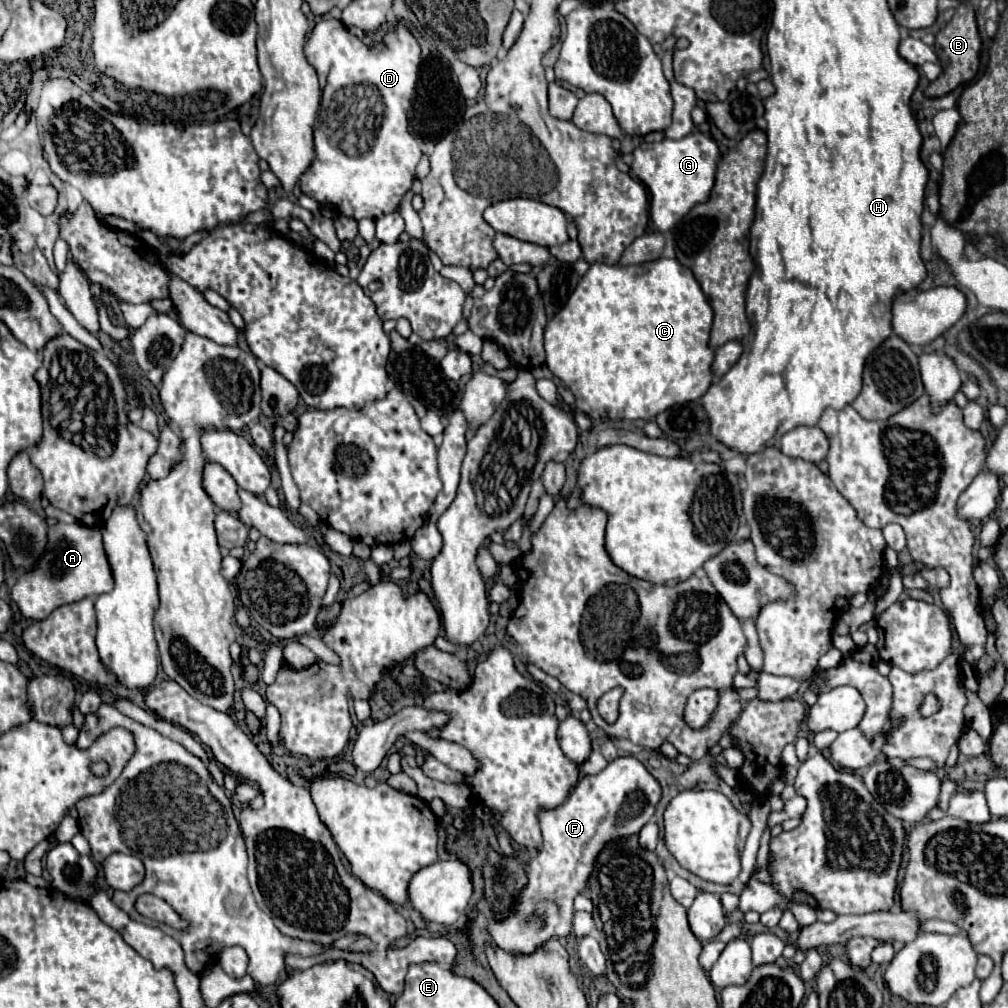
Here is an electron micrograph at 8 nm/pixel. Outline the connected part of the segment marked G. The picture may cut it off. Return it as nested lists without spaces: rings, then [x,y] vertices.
[[[698,129],[681,140],[663,138],[661,142],[643,142],[635,148],[631,170],[635,178],[639,178],[649,190],[649,212],[657,232],[667,234],[695,204],[709,200],[709,194],[713,190],[715,164],[719,158],[720,151],[716,141]]]

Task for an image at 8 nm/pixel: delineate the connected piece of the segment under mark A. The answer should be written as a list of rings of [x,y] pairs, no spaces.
[[[55,522],[47,530],[47,546],[35,568],[21,574],[11,590],[13,602],[33,620],[45,620],[57,606],[79,602],[87,596],[99,596],[113,590],[113,570],[109,566],[101,530],[81,524]]]

